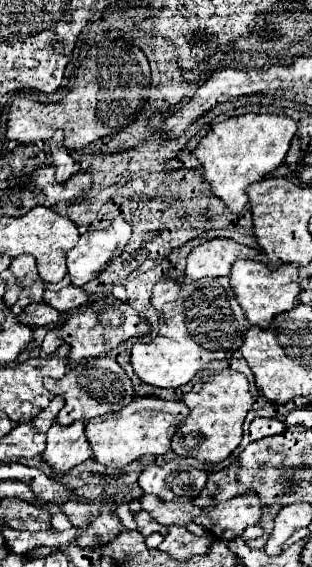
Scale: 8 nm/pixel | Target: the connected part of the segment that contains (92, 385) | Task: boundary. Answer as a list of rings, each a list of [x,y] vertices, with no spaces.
[[[99,357],[87,363],[81,363],[73,367],[67,375],[63,375],[59,381],[47,377],[43,385],[47,387],[49,393],[61,395],[65,399],[65,407],[57,415],[59,425],[69,425],[73,421],[89,421],[105,413],[115,413],[123,409],[127,403],[131,403],[133,399],[133,385],[127,373],[119,367],[115,359],[109,359],[109,357]]]

